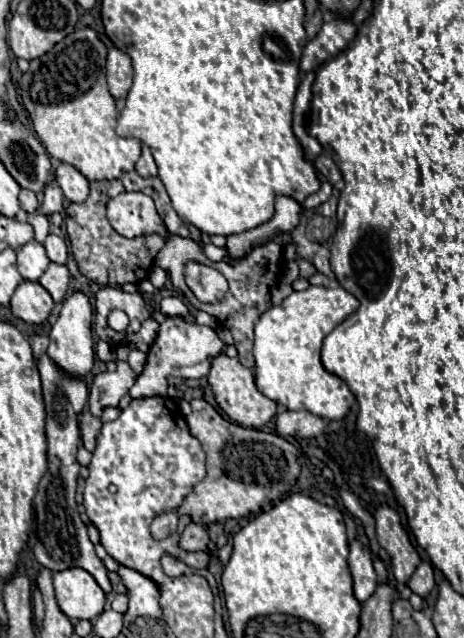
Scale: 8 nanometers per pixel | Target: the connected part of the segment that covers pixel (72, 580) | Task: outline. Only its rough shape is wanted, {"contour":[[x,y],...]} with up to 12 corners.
{"contour":[[80,567],[54,573],[58,605],[90,621],[104,611],[106,593]]}

